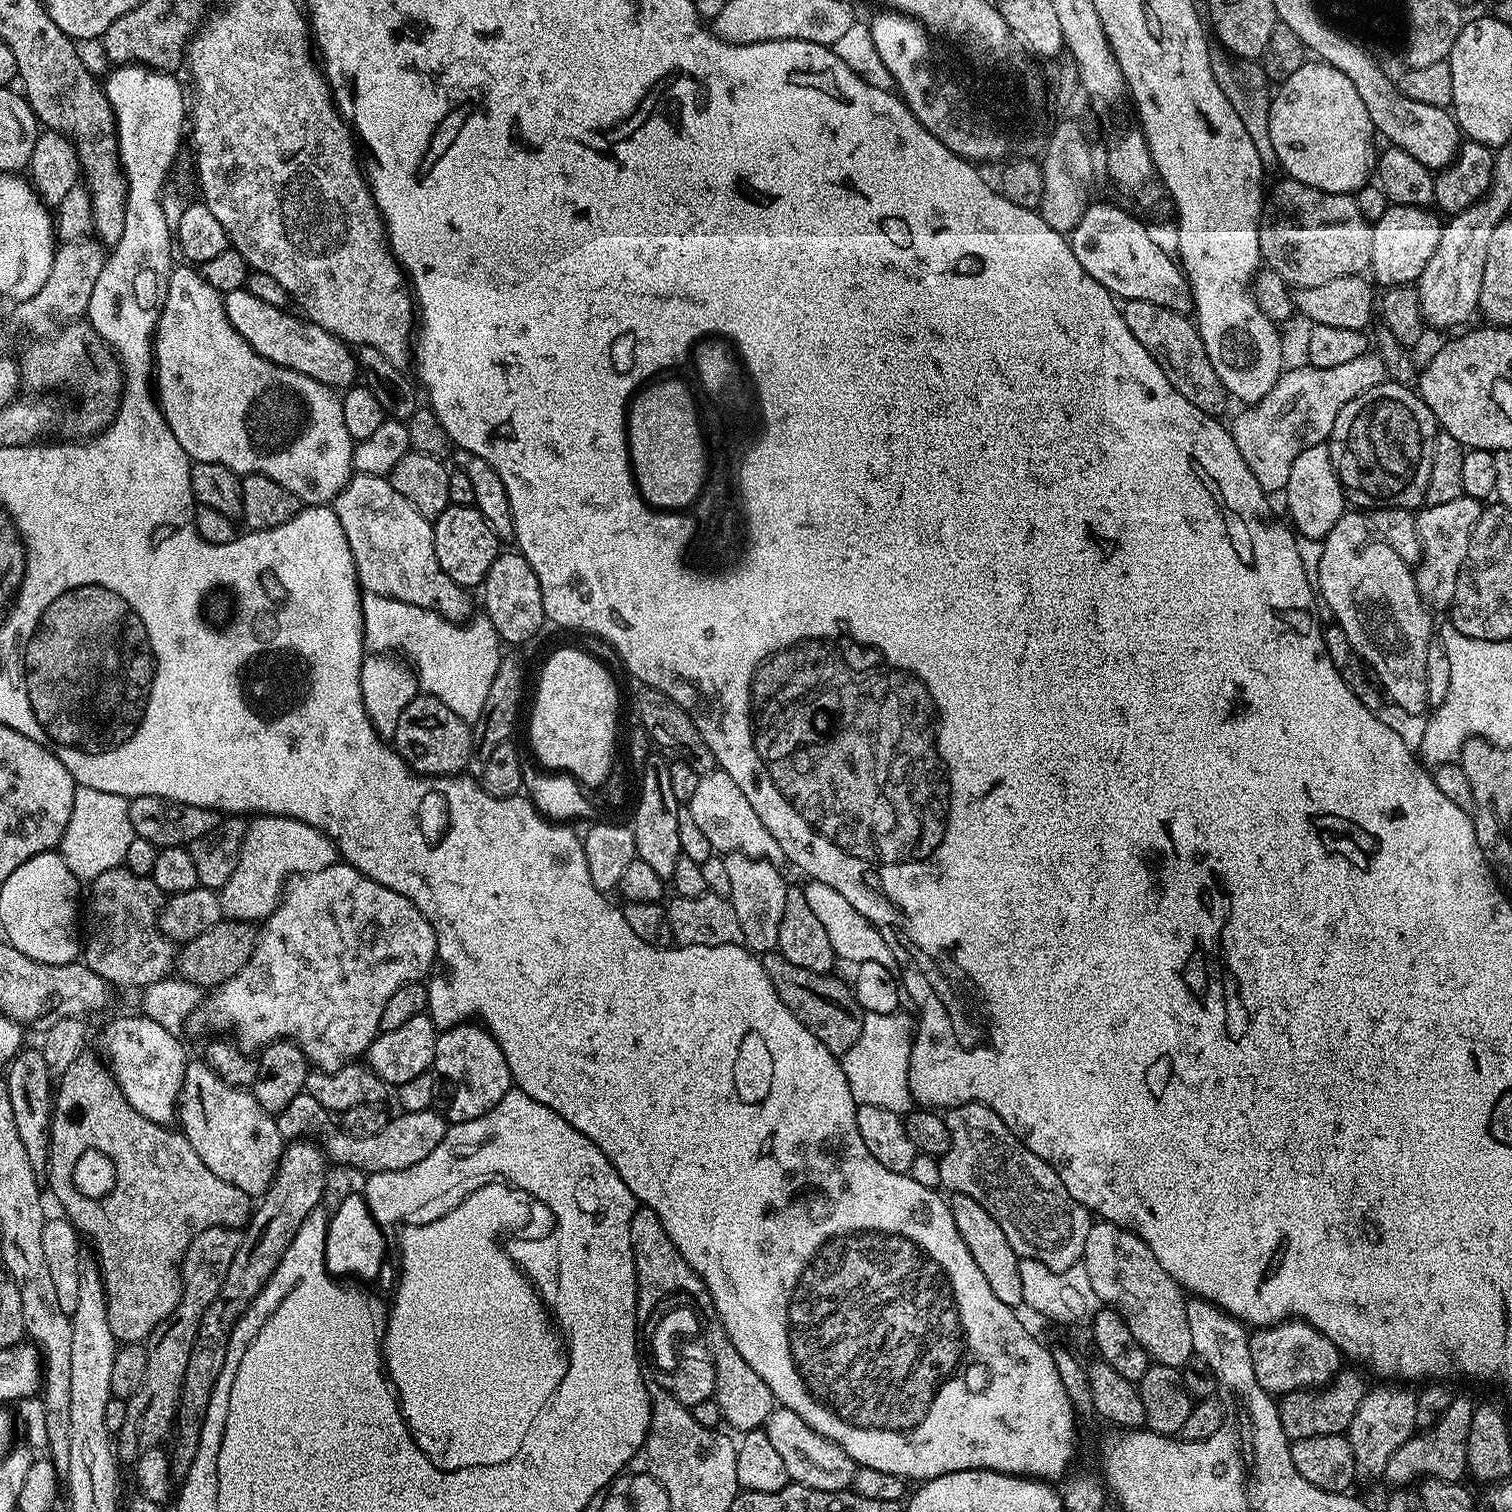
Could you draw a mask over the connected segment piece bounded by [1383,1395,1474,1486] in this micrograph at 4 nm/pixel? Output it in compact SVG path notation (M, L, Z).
M1457 1395L1429 1428L1417 1431L1409 1440L1402 1442L1398 1450L1394 1450L1386 1462L1383 1479L1389 1480L1392 1486L1408 1486L1411 1485L1411 1480L1416 1482L1429 1476L1439 1480L1463 1481L1463 1476L1468 1472L1466 1442L1470 1438L1473 1407L1473 1401Z

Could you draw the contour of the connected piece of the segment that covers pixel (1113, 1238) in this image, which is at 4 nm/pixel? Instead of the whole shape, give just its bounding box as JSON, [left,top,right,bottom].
[1082,1222,1193,1369]

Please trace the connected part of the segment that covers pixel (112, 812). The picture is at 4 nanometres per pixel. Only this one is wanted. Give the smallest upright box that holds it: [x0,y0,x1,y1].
[58,787,137,882]

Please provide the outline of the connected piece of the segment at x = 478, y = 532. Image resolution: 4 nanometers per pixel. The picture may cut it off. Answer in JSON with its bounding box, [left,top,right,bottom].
[432,506,502,590]

